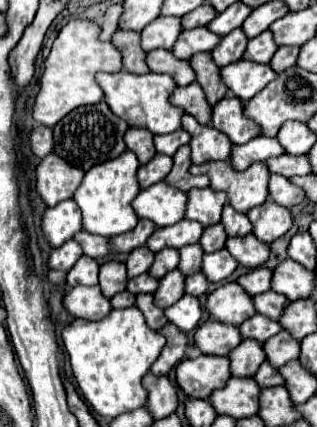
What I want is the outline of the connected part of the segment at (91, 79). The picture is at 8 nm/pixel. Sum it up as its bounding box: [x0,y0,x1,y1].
[33,18,123,126]

